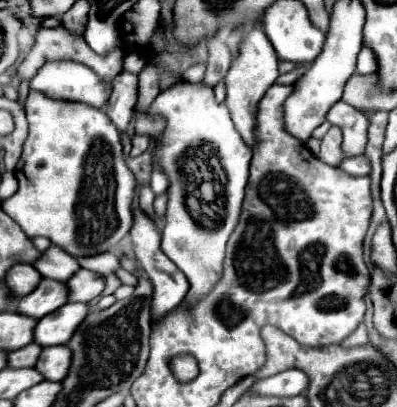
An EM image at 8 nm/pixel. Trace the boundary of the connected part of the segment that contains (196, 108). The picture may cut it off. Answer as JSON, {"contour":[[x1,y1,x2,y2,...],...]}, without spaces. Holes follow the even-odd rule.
{"contour":[[183,80,169,86,159,92,147,112,165,118,165,130,153,146,153,162,159,164,169,178,161,250,187,276,191,288,185,302,193,306,193,302,203,298,221,278,225,244,237,224,245,196,251,148,235,130,227,106,215,100,213,88,205,82,191,84],[201,184,213,186,215,196,211,202,203,200]]}

